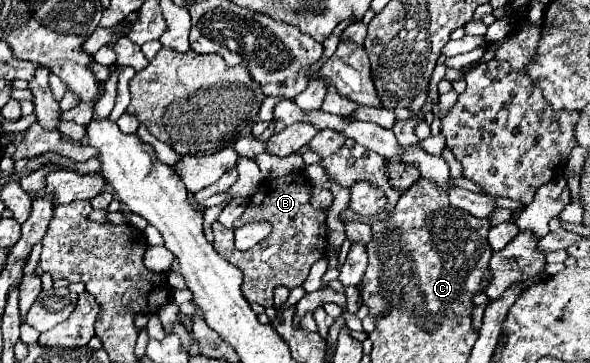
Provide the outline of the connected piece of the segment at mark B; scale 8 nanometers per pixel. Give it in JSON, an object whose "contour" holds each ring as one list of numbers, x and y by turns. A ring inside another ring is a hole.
{"contour":[[294,171,286,177,278,177,278,179,266,179,259,187,257,191,250,199,244,215,234,223,232,229,226,229,222,227,220,223,212,223,212,231,214,231,214,249,226,259,230,261,232,265,236,265,242,273,244,273,244,297,248,303,258,303,262,307,272,307,274,301,272,301,272,293,278,285,286,285,288,289,292,287,298,287,304,283,310,267,324,257,324,251,326,251,326,213,324,211,318,211,318,209,312,209,312,205,308,203,308,193,310,185,308,181,304,179,304,173,302,171],[267,221,272,225,272,233,268,235,268,239,260,241,258,245,254,245,252,249,248,251,238,251,234,247,234,229,236,227,242,227,244,223]]}

